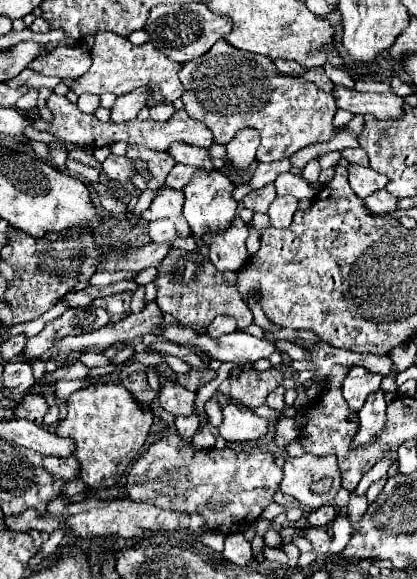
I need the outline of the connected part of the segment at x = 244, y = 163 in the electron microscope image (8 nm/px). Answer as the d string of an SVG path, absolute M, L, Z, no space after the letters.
M242 129L236 137L226 145L228 161L234 169L248 169L256 161L256 149L260 145L260 137L254 129Z

